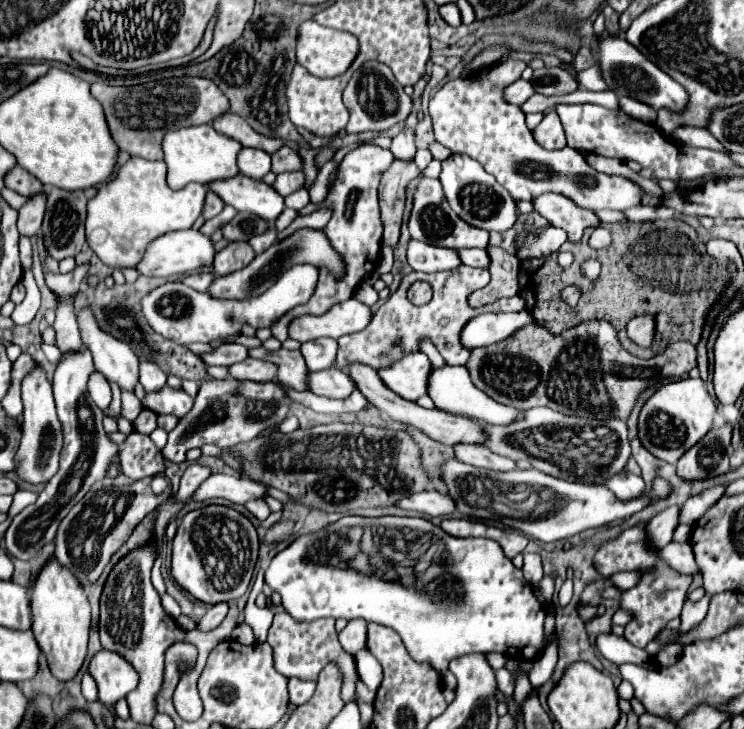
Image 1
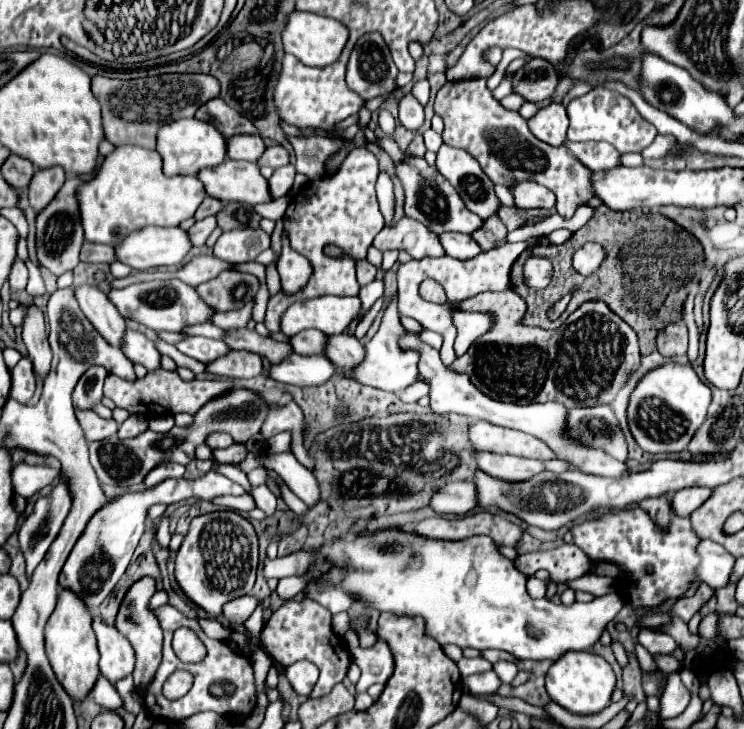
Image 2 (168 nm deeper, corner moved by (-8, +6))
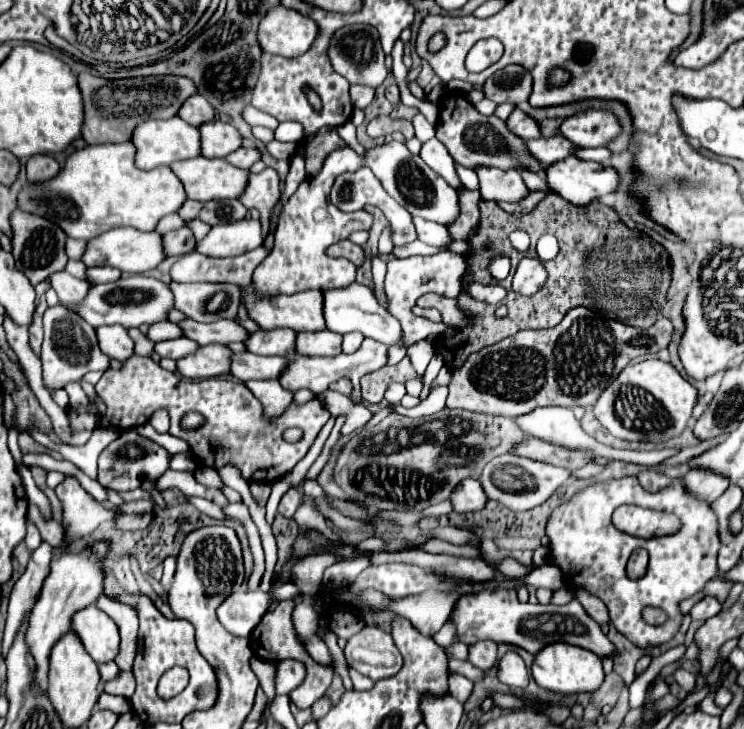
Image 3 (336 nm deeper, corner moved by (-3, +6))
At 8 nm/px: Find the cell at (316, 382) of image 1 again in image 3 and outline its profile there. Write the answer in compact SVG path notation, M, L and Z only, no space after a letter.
M251 352L231 354L229 374L237 380L257 380L257 378L279 378L283 370L281 356L255 356Z

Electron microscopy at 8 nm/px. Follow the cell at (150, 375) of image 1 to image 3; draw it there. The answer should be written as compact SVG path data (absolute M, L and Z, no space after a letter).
M99 326L95 332L97 332L99 348L103 350L103 354L115 360L133 356L133 340L129 338L123 326Z

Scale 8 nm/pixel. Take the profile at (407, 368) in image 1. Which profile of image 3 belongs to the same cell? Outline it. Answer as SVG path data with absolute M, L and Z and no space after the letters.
M365 338L361 348L355 354L339 354L333 358L323 358L323 356L299 356L299 354L285 354L283 356L287 360L287 366L283 368L283 374L279 376L279 382L283 388L287 390L299 390L299 388L309 388L315 392L315 396L323 394L331 382L335 382L337 378L349 378L353 382L353 386L359 384L359 378L363 374L369 374L373 370L379 370L381 366L385 366L387 362L387 346L373 340L373 338Z

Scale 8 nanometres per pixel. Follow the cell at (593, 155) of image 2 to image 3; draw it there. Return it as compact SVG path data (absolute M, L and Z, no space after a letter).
M563 136L527 140L525 146L531 156L535 156L537 160L543 162L543 166L549 166L553 162L559 162L559 160L571 156L571 148L575 148L575 144L569 144L567 138L563 138Z

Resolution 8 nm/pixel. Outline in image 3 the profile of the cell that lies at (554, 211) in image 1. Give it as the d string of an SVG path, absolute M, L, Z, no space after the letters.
M477 166L479 194L483 200L495 202L519 202L529 194L521 174L517 170L499 170L495 166Z

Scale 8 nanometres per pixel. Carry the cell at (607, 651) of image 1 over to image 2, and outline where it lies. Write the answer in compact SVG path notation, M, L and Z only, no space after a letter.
M654 654L652 658L654 658L654 662L656 662L658 670L660 670L660 672L664 672L664 674L670 674L670 672L674 672L674 670L680 670L680 668L682 668L682 666L680 666L680 662L678 662L674 656L670 656L670 654Z

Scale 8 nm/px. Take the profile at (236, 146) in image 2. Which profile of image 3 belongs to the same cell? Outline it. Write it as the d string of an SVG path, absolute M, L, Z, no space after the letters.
M221 120L205 122L199 126L201 132L201 156L205 158L225 158L241 146L241 134L231 124Z

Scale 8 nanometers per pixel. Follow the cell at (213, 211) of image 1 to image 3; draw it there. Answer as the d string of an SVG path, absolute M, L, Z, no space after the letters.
M185 200L177 214L179 214L185 222L189 222L189 220L193 220L193 218L197 218L197 216L199 216L201 206L203 206L203 204L199 204L199 202L195 202L195 200Z

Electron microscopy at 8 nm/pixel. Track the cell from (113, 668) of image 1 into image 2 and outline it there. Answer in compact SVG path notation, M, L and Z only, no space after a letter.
M100 616L94 618L94 632L98 638L98 650L100 650L100 672L116 684L118 680L130 676L134 672L136 656L132 644L118 634L114 626L106 626Z

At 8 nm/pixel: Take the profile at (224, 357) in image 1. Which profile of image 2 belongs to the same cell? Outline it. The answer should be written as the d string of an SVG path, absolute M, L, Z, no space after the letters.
M188 338L188 340L182 340L180 344L176 344L176 348L186 354L186 356L192 356L200 362L214 362L216 358L220 356L226 356L230 352L230 346L226 342L216 342L216 340L210 340L210 338Z

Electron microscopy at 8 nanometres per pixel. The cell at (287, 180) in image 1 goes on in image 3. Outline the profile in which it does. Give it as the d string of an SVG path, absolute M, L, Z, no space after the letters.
M265 168L259 174L249 174L247 186L243 190L243 194L237 198L245 208L255 208L259 210L259 220L261 220L261 228L263 228L263 240L267 238L267 230L269 230L269 218L271 218L271 210L275 206L275 202L279 200L281 190L279 190L279 176L273 168Z

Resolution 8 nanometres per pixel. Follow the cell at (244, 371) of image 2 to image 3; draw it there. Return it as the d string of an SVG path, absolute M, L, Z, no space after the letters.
M205 344L199 346L189 356L177 360L177 372L189 380L203 380L227 374L227 358L231 350L223 344Z

